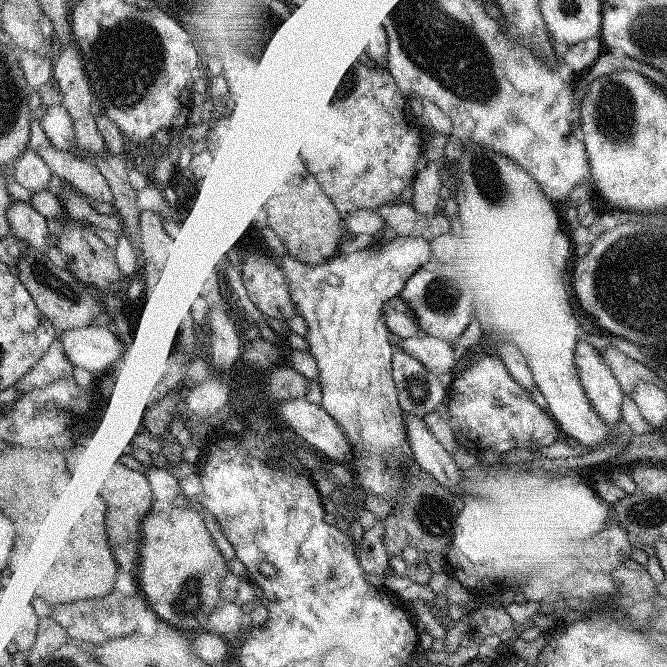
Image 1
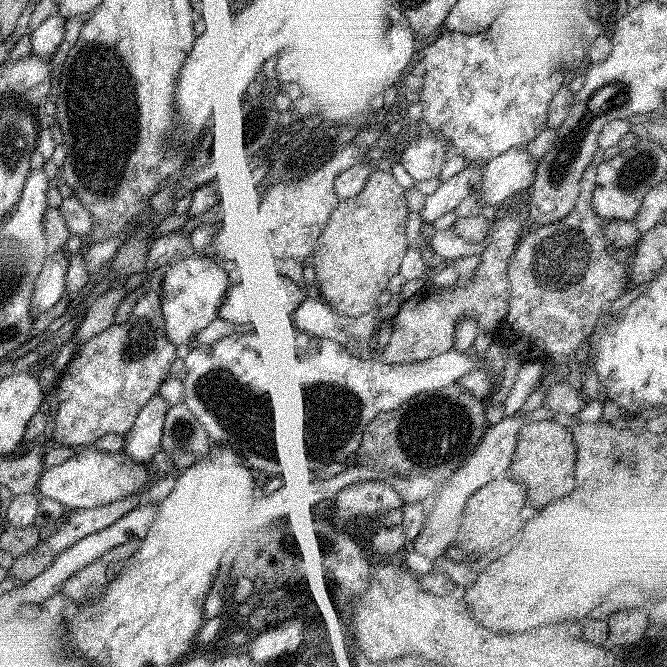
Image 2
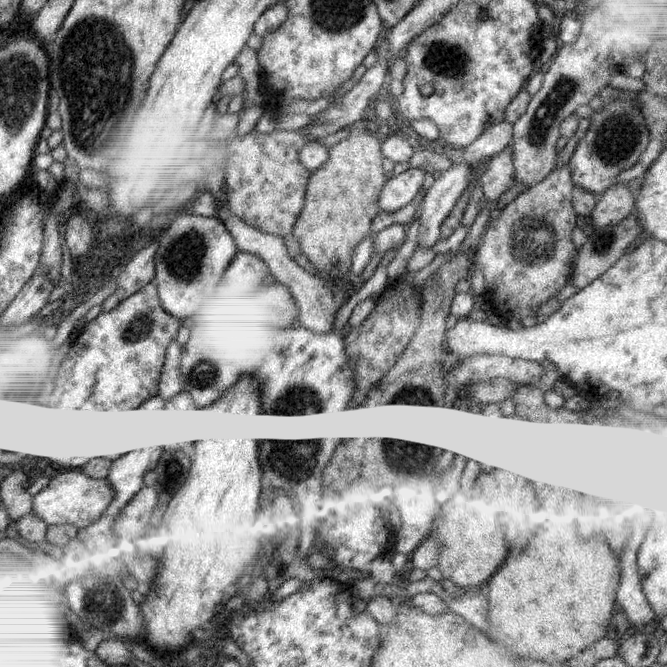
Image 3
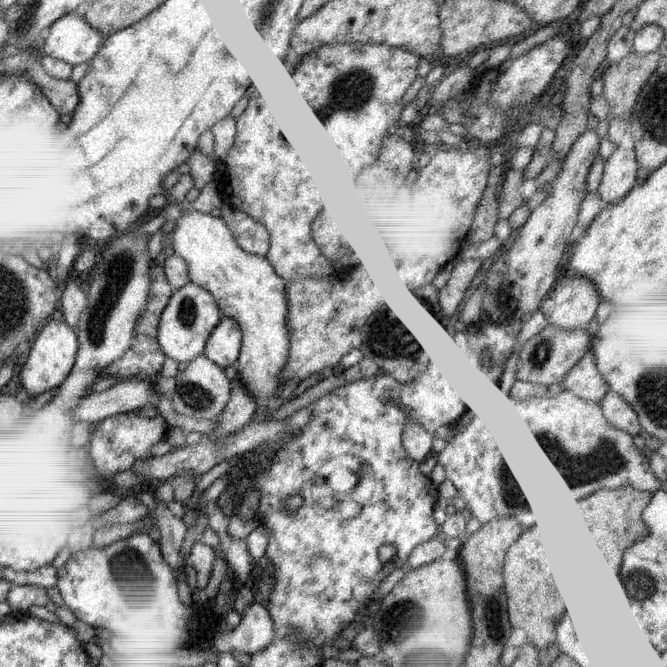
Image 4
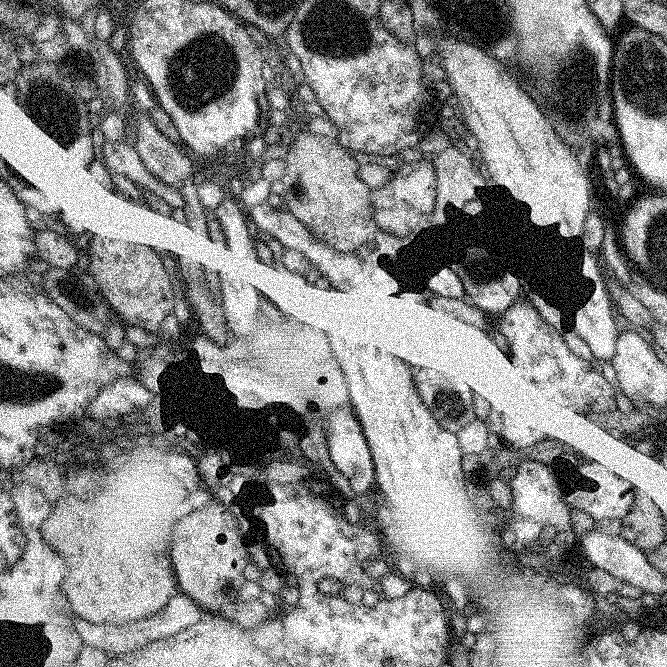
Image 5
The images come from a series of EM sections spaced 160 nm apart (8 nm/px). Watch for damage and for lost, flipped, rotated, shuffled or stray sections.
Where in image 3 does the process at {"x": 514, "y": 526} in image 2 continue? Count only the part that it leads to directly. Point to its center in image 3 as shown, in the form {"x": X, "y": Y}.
{"x": 472, "y": 541}

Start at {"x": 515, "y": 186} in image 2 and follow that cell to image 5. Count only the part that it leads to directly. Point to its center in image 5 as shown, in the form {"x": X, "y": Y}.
{"x": 240, "y": 303}

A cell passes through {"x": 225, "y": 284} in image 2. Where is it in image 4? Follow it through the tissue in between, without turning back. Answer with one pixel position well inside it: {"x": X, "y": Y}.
{"x": 193, "y": 312}

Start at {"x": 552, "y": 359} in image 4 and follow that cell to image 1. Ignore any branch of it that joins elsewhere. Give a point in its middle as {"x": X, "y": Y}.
{"x": 62, "y": 300}

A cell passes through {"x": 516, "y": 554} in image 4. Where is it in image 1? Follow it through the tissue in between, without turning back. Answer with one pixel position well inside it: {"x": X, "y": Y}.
{"x": 70, "y": 562}

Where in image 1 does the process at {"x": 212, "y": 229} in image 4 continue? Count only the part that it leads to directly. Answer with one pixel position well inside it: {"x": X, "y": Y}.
{"x": 343, "y": 297}

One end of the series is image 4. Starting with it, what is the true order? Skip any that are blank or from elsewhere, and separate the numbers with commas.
4, 1, 5, 3, 2

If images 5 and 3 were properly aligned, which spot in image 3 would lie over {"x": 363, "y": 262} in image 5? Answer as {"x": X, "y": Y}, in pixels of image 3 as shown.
{"x": 306, "y": 253}

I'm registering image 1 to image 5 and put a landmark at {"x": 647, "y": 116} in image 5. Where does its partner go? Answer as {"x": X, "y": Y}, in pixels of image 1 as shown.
{"x": 613, "y": 159}

